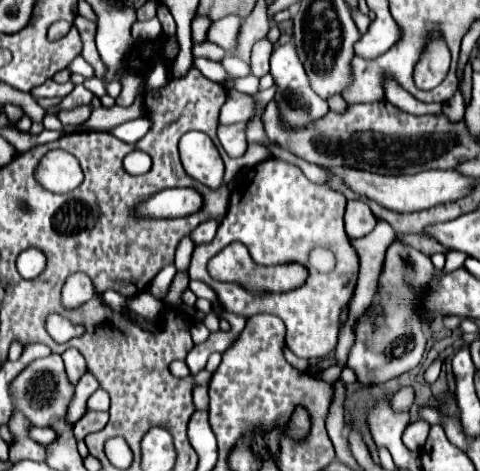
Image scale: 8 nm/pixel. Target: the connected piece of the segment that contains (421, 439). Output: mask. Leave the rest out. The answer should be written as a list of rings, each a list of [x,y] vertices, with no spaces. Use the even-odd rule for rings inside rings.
[[[414,421],[406,427],[406,431],[402,435],[402,441],[410,451],[420,451],[426,443],[426,437],[428,437],[428,423]]]

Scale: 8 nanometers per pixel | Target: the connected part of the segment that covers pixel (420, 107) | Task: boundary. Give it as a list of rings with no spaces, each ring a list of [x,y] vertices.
[[[384,79],[384,91],[386,91],[386,99],[400,107],[402,111],[410,111],[412,115],[428,115],[428,113],[440,113],[442,105],[426,105],[422,101],[418,101],[416,97],[412,97],[408,91],[404,91],[394,79]]]

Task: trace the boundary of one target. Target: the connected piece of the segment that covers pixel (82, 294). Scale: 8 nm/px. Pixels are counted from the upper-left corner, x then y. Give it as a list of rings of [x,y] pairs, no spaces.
[[[70,275],[64,283],[64,289],[62,289],[62,301],[66,307],[76,307],[76,305],[82,305],[86,303],[90,297],[94,295],[92,291],[92,281],[86,277],[86,275]]]

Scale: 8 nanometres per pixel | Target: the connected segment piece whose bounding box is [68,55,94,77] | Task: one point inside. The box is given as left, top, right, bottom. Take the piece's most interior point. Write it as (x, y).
(78, 65)

